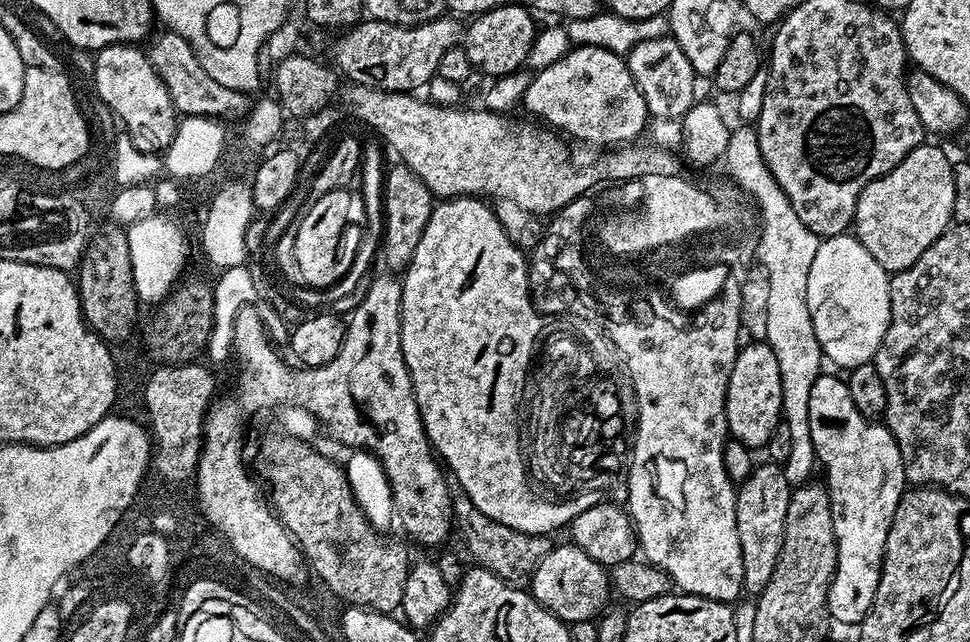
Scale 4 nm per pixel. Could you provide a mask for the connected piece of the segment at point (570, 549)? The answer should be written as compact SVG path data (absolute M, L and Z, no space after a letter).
M571 542L552 547L550 554L538 562L530 585L531 596L569 626L583 620L595 621L609 607L608 595L611 597L613 592L609 569Z

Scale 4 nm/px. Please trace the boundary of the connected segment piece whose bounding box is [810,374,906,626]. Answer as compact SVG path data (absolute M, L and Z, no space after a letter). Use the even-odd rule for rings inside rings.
M822 374L810 388L810 438L816 451L816 459L828 471L826 487L832 499L832 517L834 518L834 534L836 535L836 569L828 591L828 614L833 621L840 624L859 626L872 609L874 594L880 581L880 567L884 561L886 534L890 530L890 522L894 518L894 510L898 510L898 502L906 490L904 479L904 459L900 447L887 423L873 422L858 414L858 406L854 406L854 398L850 398L850 390L843 379Z

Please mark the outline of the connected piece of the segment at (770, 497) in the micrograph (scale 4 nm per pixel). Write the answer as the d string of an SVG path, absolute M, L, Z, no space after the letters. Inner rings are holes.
M771 462L757 463L750 478L739 485L736 493L736 521L738 522L738 542L742 546L743 591L758 594L770 582L778 554L784 541L786 510L792 501L793 489L790 487L783 467Z

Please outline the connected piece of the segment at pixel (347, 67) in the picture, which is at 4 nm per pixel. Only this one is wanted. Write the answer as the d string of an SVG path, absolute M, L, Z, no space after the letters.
M445 14L429 24L419 24L418 26L398 26L390 22L382 22L371 18L361 19L359 24L353 24L351 28L343 33L344 36L332 48L331 63L337 73L345 81L362 86L370 86L378 90L387 92L407 92L415 93L415 88L423 89L432 81L438 70L438 62L442 62L446 50L457 47L461 43L466 31L465 25L461 23L455 15Z

